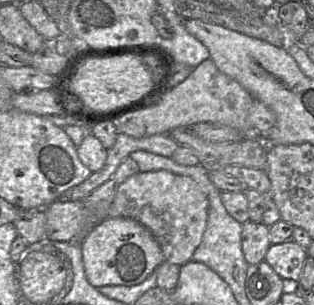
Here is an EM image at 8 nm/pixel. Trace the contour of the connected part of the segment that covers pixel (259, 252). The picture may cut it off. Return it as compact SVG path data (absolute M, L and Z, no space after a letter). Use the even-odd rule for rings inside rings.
M249 220L242 224L241 248L249 265L264 260L270 245L270 233L267 225Z

